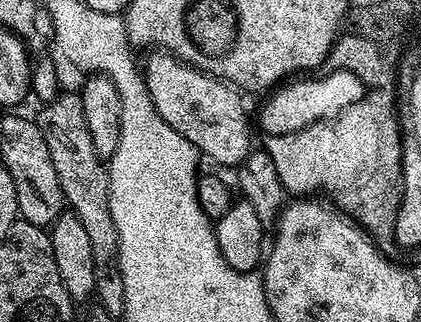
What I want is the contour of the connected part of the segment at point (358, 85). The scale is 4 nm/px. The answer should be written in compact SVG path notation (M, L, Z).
M341 70L326 72L322 76L280 86L277 89L279 91L266 101L259 113L261 133L269 136L286 136L287 133L297 132L322 119L333 119L366 95L365 84L355 73Z

